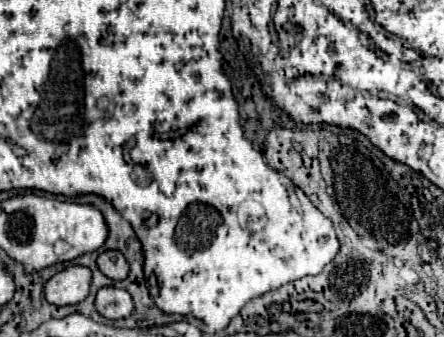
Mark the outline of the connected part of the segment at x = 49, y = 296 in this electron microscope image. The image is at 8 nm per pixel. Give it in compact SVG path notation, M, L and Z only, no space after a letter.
M68 266L60 272L56 272L44 288L46 300L56 306L76 304L82 302L88 296L92 282L92 272L86 266Z

